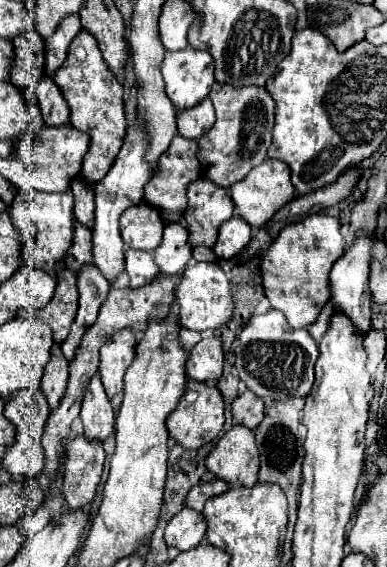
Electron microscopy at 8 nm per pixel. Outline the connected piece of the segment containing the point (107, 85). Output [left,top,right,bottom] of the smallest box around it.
[53,30,126,186]

